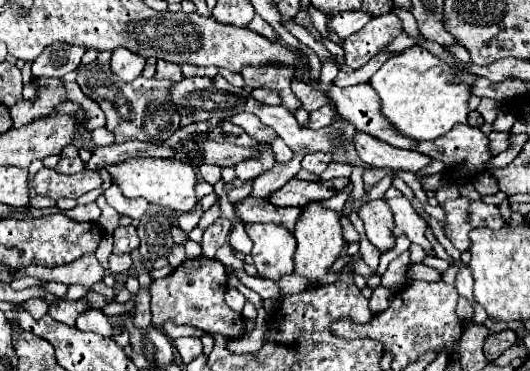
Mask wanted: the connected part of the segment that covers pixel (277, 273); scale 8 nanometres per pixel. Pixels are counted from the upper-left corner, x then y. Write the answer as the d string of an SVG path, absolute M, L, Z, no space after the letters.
M247 223L245 229L253 241L251 257L261 277L279 281L293 273L293 255L297 245L293 233L281 225L269 223Z

